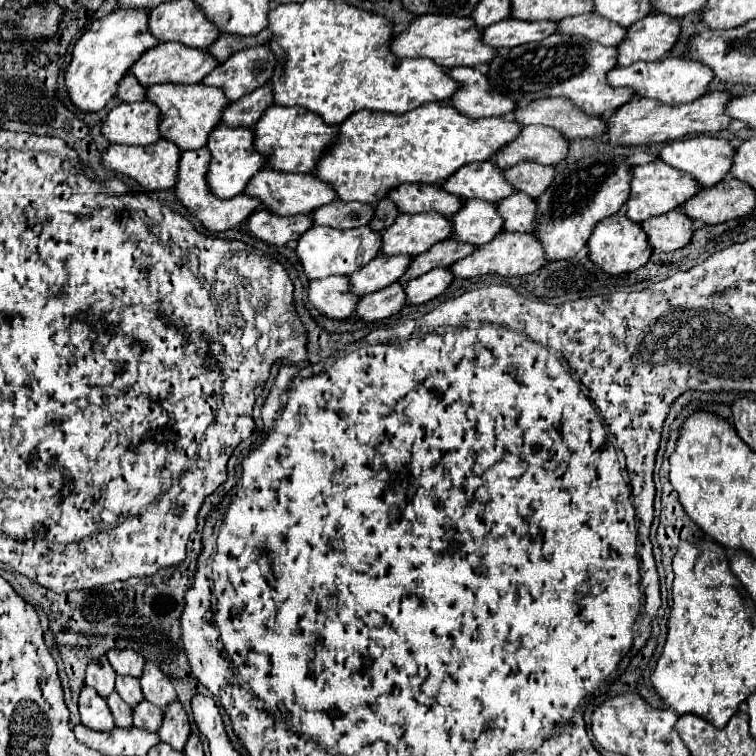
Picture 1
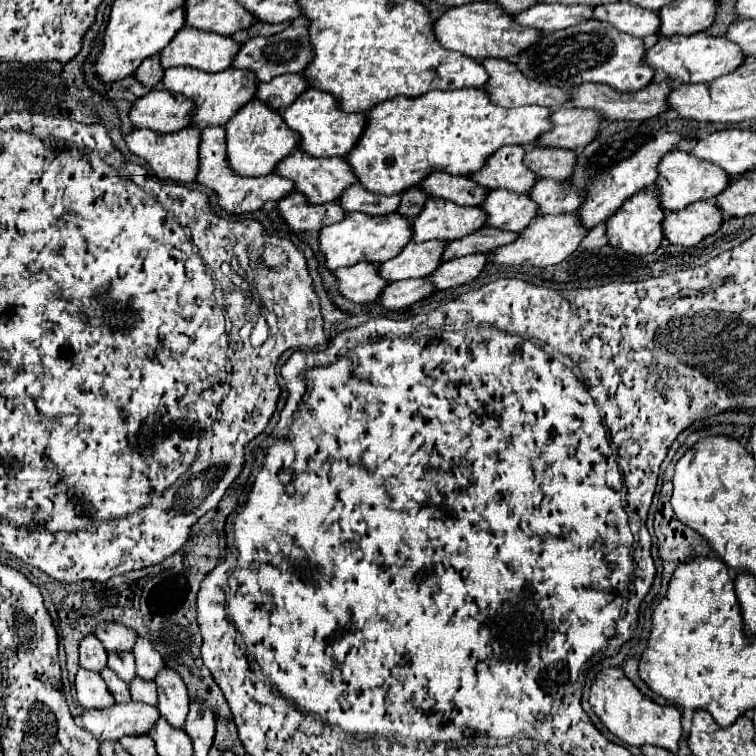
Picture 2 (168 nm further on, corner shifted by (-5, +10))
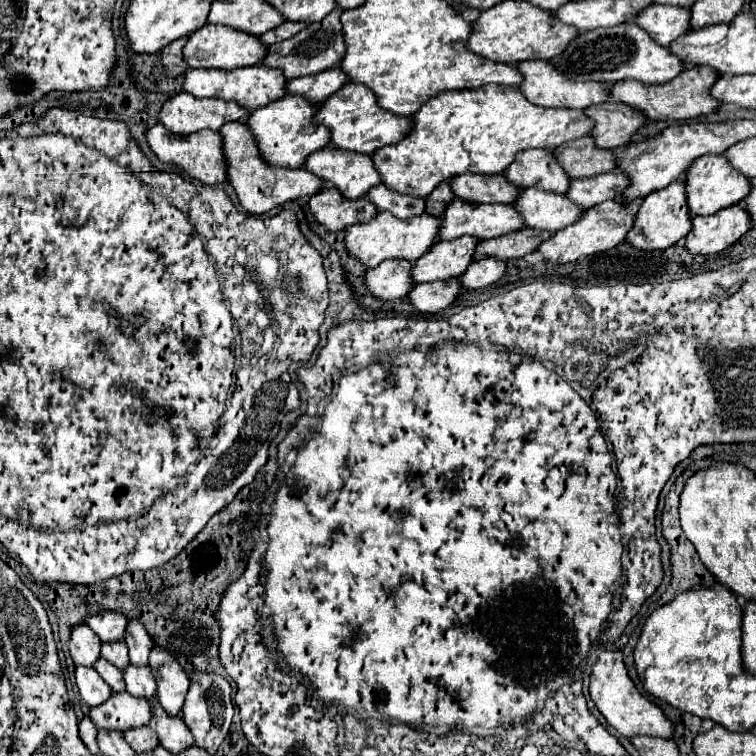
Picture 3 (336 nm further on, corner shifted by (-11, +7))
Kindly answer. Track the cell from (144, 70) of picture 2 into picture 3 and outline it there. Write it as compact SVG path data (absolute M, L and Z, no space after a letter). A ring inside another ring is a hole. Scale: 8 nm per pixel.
M186 37L176 39L176 41L172 41L168 47L164 47L162 53L160 53L164 71L166 71L166 75L170 75L170 77L178 77L178 75L186 73L186 69L188 69L188 65L184 63L184 57L182 57L182 47L184 47L184 43L186 43Z

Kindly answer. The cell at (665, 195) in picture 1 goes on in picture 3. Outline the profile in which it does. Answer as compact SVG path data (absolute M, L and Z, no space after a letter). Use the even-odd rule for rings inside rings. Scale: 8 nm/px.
M702 155L686 169L686 199L690 215L712 215L728 205L736 205L748 195L750 181L740 175L722 155Z

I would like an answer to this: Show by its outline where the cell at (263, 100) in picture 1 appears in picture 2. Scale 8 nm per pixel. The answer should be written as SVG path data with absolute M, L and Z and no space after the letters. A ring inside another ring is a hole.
M282 74L270 82L262 82L256 90L256 98L264 100L274 110L286 110L302 92L306 90L306 80L300 74Z

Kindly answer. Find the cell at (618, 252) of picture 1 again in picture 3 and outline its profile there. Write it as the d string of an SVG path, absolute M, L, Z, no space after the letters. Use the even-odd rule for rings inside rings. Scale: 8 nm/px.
M676 181L676 183L670 183L668 187L664 187L664 191L654 191L652 195L648 195L642 201L642 205L634 217L634 225L626 235L626 243L636 249L644 249L644 251L668 249L678 239L688 235L690 225L692 225L692 217L688 213L688 205L686 205L684 181Z

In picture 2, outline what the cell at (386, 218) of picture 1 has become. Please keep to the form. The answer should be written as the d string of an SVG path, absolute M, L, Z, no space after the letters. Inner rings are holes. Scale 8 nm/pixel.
M410 188L402 194L402 202L398 212L402 216L406 216L408 220L414 220L414 216L418 216L418 212L422 210L422 204L426 204L428 194L422 188Z

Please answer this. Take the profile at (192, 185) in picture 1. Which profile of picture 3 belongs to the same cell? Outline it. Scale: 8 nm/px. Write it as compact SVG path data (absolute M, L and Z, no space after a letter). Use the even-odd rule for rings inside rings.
M240 121L224 123L218 129L218 133L222 135L222 151L224 151L226 171L228 171L228 183L236 191L238 201L244 211L248 211L252 215L262 215L278 205L284 205L286 201L310 197L312 193L322 189L322 183L316 181L316 175L312 175L308 171L266 165L258 153L258 147L252 139L252 133L248 131L248 127L244 123L240 123Z

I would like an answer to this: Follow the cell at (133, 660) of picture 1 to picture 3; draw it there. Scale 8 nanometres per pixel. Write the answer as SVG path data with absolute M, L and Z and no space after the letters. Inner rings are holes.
M100 613L94 615L92 619L86 619L86 625L104 641L104 643L112 643L112 641L124 641L126 635L126 627L128 627L128 619L120 613Z

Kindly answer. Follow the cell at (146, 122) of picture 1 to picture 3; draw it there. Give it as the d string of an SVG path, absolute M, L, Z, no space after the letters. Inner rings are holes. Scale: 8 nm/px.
M178 93L170 97L160 113L158 121L174 135L190 135L200 129L218 129L228 121L246 121L250 111L244 111L236 103L220 99L196 99L190 93Z

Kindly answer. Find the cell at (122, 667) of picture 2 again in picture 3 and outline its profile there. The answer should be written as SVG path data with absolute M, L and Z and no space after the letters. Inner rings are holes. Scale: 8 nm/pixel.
M102 643L102 657L120 671L124 671L130 665L126 643Z

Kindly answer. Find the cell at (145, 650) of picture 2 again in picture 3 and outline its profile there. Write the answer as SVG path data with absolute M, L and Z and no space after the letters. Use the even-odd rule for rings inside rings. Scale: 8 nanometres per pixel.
M128 621L128 635L126 635L126 645L130 649L130 661L136 667L146 667L150 651L154 647L152 637L144 629L140 621Z

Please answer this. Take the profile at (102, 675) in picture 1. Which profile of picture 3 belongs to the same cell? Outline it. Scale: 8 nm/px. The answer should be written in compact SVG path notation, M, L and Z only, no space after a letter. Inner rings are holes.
M80 625L72 629L70 655L76 665L94 667L94 663L100 659L100 647L102 647L102 641L88 625Z

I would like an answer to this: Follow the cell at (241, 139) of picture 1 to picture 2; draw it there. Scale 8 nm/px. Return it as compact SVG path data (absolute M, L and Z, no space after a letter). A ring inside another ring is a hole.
M254 98L228 120L228 124L226 124L226 144L228 144L228 164L236 174L240 174L240 176L266 176L266 174L276 170L278 162L284 156L292 154L298 148L298 138L294 136L294 132L290 132L290 128L286 128L286 122L282 120L280 112L270 108L266 102Z

